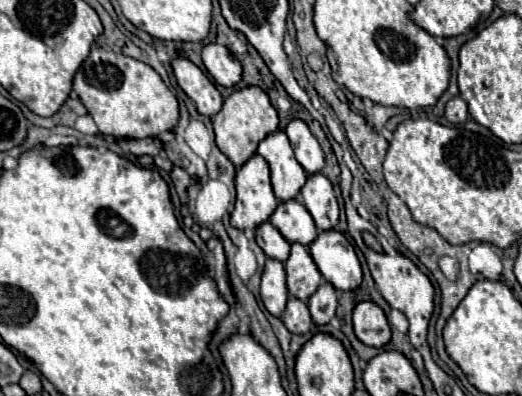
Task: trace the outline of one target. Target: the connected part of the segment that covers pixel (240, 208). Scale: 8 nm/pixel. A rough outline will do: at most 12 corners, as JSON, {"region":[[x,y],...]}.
{"region":[[265,158],[235,174],[231,224],[255,228],[277,208]]}

